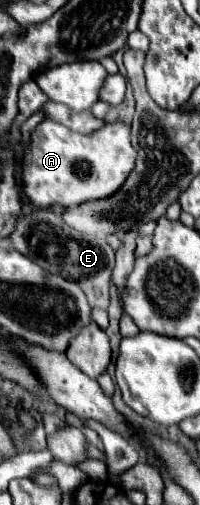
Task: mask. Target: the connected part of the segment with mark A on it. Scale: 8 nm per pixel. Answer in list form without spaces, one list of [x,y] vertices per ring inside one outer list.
[[[42,121],[32,131],[32,143],[24,157],[24,193],[38,207],[50,207],[54,203],[72,207],[82,205],[82,201],[112,197],[134,169],[136,157],[138,153],[130,143],[128,123],[112,121],[98,129],[98,133],[82,135],[54,121]]]

